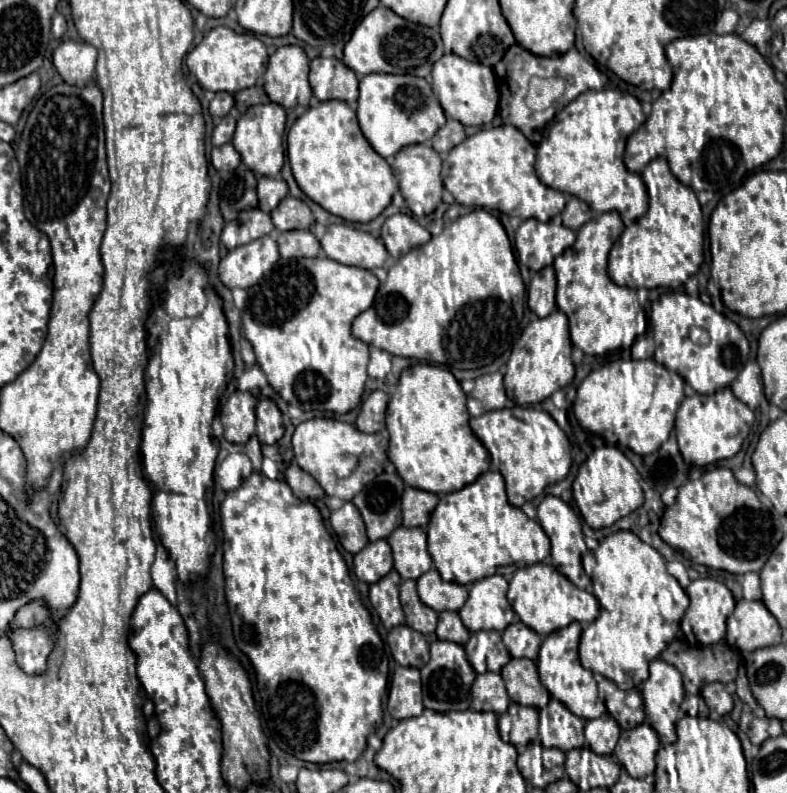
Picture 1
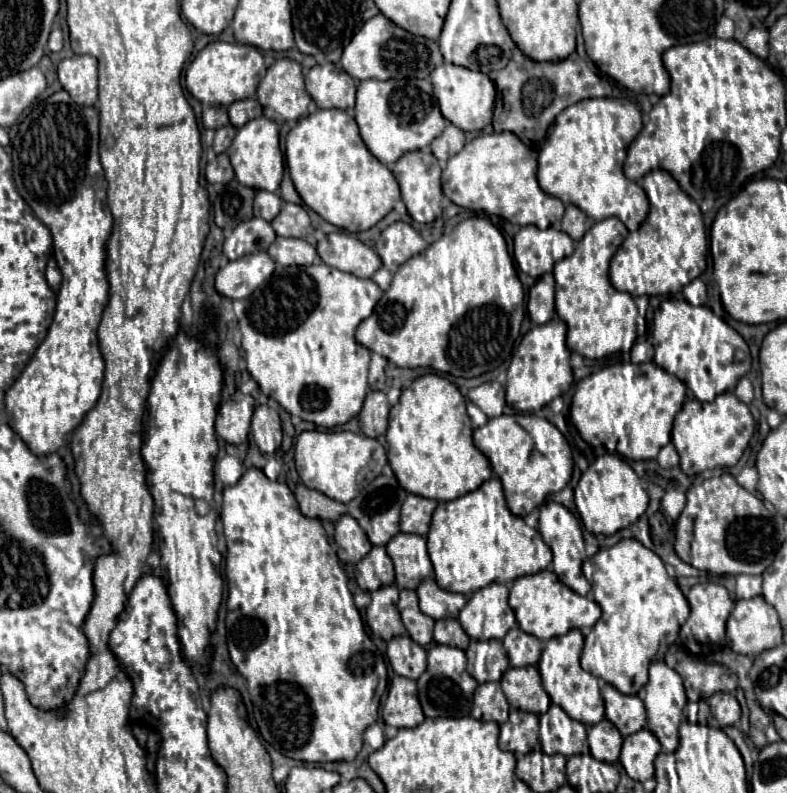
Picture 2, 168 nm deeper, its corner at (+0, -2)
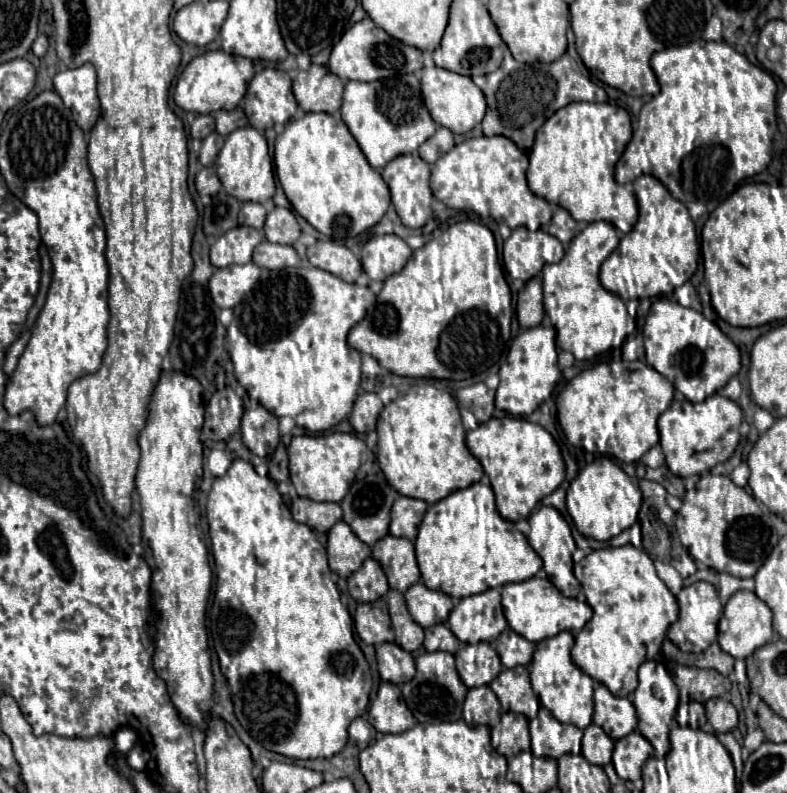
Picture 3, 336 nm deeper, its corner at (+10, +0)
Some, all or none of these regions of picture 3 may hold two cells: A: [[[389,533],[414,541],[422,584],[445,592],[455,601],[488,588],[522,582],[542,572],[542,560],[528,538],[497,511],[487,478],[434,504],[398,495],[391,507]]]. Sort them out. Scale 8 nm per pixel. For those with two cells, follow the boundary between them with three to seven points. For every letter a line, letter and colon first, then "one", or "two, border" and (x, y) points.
A: two, border (428, 504), (417, 526), (414, 541)

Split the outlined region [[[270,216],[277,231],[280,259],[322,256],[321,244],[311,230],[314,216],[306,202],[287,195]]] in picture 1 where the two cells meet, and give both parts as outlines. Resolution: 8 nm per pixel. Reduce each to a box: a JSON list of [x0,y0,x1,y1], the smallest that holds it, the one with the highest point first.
[[270,195,314,233],[275,228,323,259]]

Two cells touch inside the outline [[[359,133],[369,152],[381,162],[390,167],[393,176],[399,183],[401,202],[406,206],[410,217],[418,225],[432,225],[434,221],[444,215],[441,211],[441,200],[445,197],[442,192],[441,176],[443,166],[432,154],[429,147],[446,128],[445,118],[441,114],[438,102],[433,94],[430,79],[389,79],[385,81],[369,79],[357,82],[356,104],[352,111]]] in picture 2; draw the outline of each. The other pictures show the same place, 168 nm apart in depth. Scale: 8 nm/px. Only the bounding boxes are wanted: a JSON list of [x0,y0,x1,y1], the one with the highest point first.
[[352,79,447,166],[389,148,445,225]]

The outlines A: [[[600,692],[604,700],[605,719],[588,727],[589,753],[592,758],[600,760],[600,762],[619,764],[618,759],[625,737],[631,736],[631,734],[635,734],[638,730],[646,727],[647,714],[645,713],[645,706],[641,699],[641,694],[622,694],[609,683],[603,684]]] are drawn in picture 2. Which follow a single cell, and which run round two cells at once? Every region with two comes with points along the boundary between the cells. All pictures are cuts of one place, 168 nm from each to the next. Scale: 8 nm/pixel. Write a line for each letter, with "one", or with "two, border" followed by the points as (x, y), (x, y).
A: two, border (605, 719), (615, 728), (624, 738)

